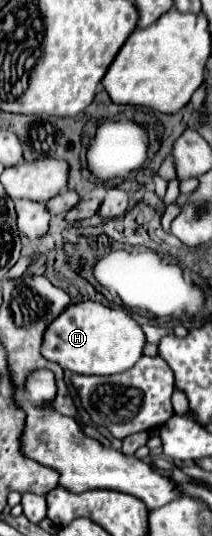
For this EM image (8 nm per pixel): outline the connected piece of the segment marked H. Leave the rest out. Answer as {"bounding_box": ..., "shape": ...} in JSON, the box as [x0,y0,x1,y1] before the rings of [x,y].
{"bounding_box":[42,302,146,376],"shape":[[[100,302],[72,304],[50,326],[44,338],[42,352],[48,360],[76,374],[110,376],[130,370],[144,354],[146,336],[140,324],[122,308],[108,308]]]}

